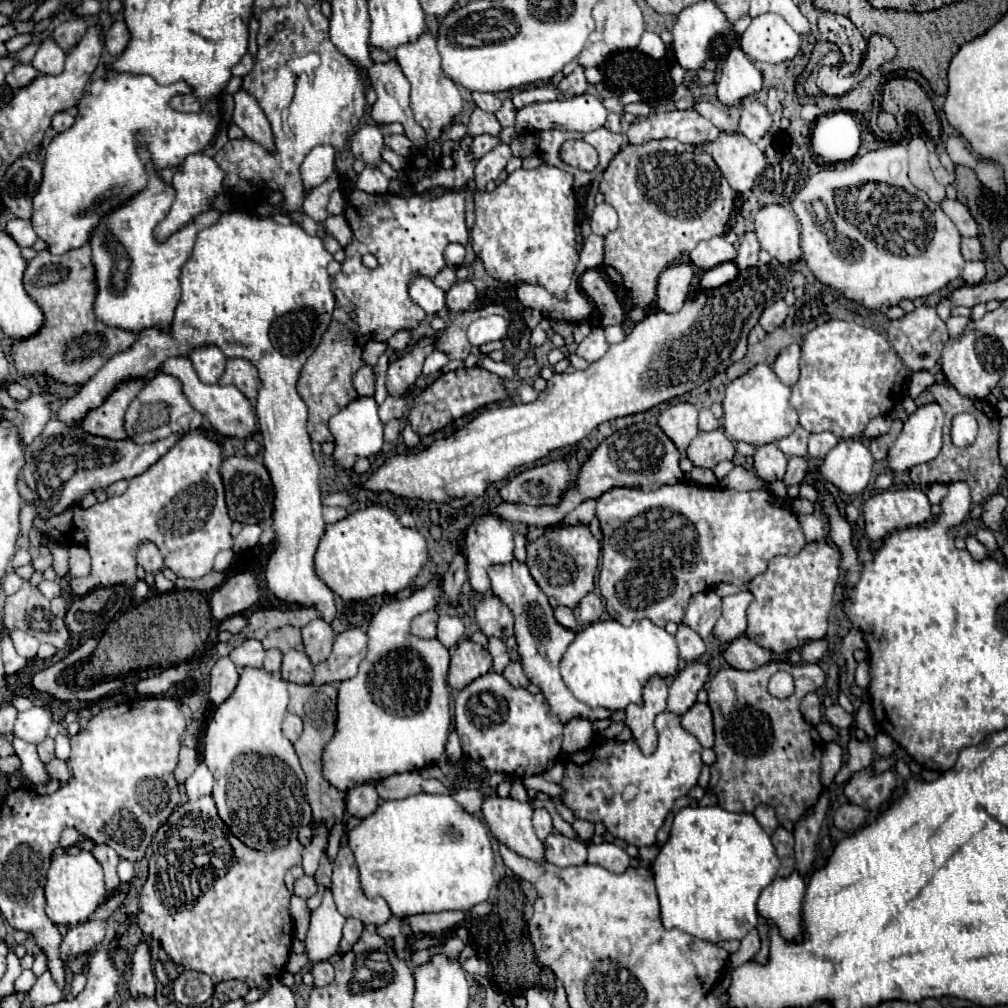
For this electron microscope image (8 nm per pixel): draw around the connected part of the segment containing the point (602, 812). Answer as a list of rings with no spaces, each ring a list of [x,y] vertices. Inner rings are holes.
[[[668,711],[660,713],[656,717],[656,731],[658,747],[650,757],[644,757],[636,741],[630,739],[624,743],[602,741],[565,759],[566,773],[562,781],[564,803],[578,819],[586,819],[590,823],[602,821],[614,837],[636,847],[656,843],[656,833],[674,801],[698,783],[702,769],[702,747],[696,737],[682,729],[678,715]],[[630,787],[636,789],[636,795],[624,797]]]

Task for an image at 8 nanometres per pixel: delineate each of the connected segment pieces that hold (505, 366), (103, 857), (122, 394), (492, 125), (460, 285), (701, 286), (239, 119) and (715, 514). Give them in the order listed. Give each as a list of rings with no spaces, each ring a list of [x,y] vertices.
[[[488,357],[482,359],[480,367],[488,369],[488,371],[492,371],[492,373],[498,373],[502,379],[514,379],[514,375],[516,375],[514,365],[510,365],[510,363],[496,363],[496,361],[488,359]]]
[[[100,843],[100,845],[94,845],[94,851],[92,851],[92,855],[96,857],[96,861],[104,867],[104,877],[106,877],[106,891],[108,891],[108,895],[112,895],[114,891],[116,891],[116,887],[118,887],[118,883],[120,883],[120,879],[118,879],[118,875],[116,875],[116,865],[118,865],[118,855],[116,855],[116,851],[112,851],[112,847],[108,847],[108,845],[104,845],[104,843]]]
[[[128,379],[124,387],[116,387],[116,391],[112,391],[112,395],[108,395],[108,399],[96,407],[96,411],[88,411],[84,423],[80,423],[82,429],[108,439],[126,439],[124,413],[144,385],[146,379]]]
[[[476,107],[472,111],[472,115],[470,115],[470,123],[468,123],[466,133],[470,137],[482,135],[482,133],[488,133],[492,137],[498,137],[500,135],[500,129],[502,127],[500,127],[500,123],[498,123],[498,119],[496,119],[494,113],[486,113],[486,111],[482,111],[482,109]]]
[[[458,281],[446,291],[446,307],[450,313],[467,311],[474,305],[477,297],[477,289],[471,281]]]
[[[728,261],[728,263],[720,263],[714,269],[708,269],[696,283],[696,291],[708,291],[712,287],[720,287],[724,283],[730,283],[734,277],[738,275],[738,267]]]
[[[244,89],[234,93],[234,101],[236,101],[236,109],[234,109],[234,117],[232,117],[234,123],[244,131],[246,137],[264,145],[266,149],[272,149],[270,123],[268,123],[264,111],[260,109],[258,101]]]
[[[678,483],[646,493],[630,487],[614,487],[598,497],[596,517],[604,535],[598,585],[606,599],[606,611],[622,625],[630,625],[632,619],[642,617],[652,619],[658,627],[664,627],[668,621],[682,623],[692,595],[718,583],[732,583],[744,589],[756,575],[766,571],[772,557],[796,555],[806,545],[796,515],[786,505],[774,503],[768,489],[740,493],[732,489],[700,489],[692,483]]]

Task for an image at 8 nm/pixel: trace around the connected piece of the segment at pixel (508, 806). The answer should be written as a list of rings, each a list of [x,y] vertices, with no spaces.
[[[488,795],[482,801],[482,815],[490,833],[518,855],[542,861],[544,845],[532,829],[532,811],[534,805],[530,801],[512,797]]]

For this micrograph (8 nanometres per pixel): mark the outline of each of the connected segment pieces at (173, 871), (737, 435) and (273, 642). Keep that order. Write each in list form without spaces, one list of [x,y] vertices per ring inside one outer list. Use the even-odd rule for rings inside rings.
[[[212,797],[188,801],[176,807],[152,839],[150,873],[142,889],[140,911],[136,913],[138,927],[148,939],[158,941],[166,955],[186,971],[206,973],[214,983],[236,979],[248,985],[248,989],[260,987],[268,993],[270,981],[278,979],[286,967],[294,939],[290,893],[284,885],[284,875],[290,867],[300,863],[302,845],[298,839],[270,853],[254,851],[228,831],[218,817]]]
[[[756,365],[746,375],[732,381],[722,401],[724,407],[724,431],[734,441],[744,441],[754,447],[776,443],[790,435],[798,425],[796,409],[790,405],[790,389],[776,377],[772,367]]]
[[[282,627],[278,631],[272,631],[268,633],[264,639],[262,639],[262,645],[264,649],[278,649],[280,653],[288,651],[288,649],[298,649],[298,651],[304,651],[302,649],[302,637],[300,637],[300,629],[298,627]]]

